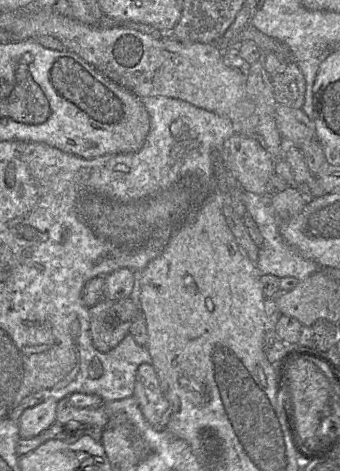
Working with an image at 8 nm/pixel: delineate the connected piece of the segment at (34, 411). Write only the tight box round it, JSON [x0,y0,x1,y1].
[20,399,59,438]

